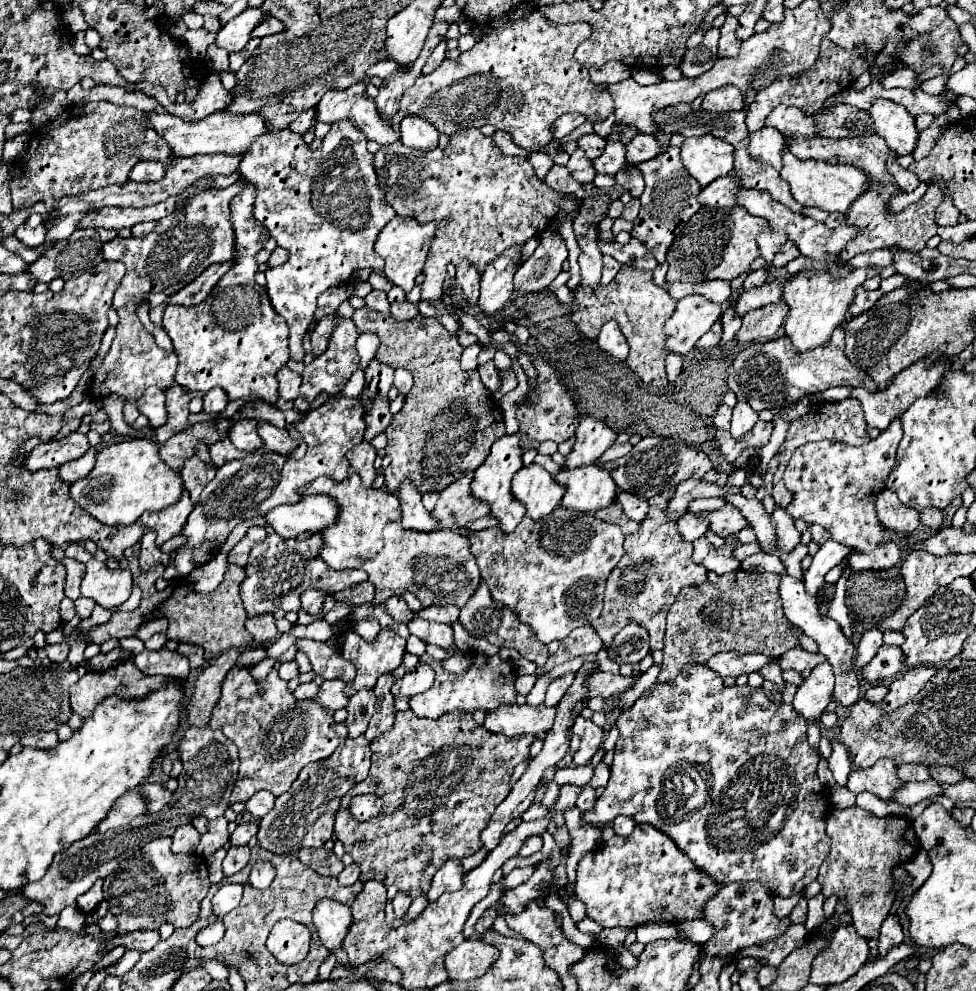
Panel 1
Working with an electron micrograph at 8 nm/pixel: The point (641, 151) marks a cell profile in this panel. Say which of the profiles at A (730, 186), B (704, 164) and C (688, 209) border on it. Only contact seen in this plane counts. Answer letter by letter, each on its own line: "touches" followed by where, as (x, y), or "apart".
A: apart
B: apart
C: touches (651, 158)

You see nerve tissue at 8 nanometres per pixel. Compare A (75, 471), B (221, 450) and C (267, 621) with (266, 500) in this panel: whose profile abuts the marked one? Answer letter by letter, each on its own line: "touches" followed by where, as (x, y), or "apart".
A: apart
B: touches (233, 460)
C: apart

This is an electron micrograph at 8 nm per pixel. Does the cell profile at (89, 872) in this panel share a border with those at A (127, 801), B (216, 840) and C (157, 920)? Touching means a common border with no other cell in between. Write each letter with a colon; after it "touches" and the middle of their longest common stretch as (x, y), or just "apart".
A: touches (122, 827)
B: touches (205, 817)
C: touches (150, 841)

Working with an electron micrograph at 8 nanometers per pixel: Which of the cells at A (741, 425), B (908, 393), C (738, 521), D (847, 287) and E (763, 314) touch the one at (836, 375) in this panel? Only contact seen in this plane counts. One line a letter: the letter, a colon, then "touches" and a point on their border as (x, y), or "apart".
A: touches (749, 404)
B: touches (870, 391)
C: apart
D: touches (814, 347)
E: touches (761, 340)

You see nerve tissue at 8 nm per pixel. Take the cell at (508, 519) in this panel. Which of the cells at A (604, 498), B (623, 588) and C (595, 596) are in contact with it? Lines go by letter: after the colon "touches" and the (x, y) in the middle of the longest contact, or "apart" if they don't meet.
A: apart
B: apart
C: touches (513, 530)

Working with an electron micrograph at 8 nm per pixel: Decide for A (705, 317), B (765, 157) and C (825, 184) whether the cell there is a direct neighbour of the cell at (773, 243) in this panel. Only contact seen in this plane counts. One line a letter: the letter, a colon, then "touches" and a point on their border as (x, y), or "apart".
A: apart
B: apart
C: apart

